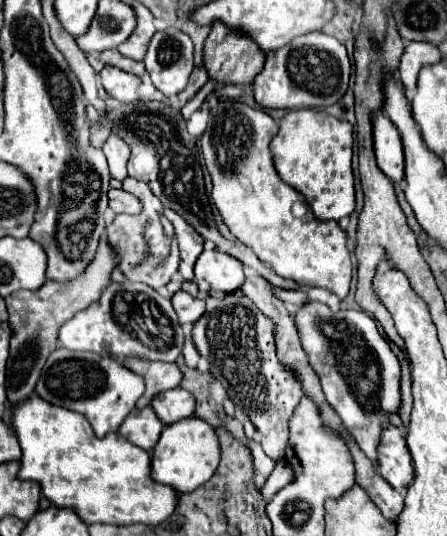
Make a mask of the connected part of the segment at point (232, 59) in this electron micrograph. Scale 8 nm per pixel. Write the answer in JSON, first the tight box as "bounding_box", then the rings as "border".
{"bounding_box":[203,22,265,84],"border":[[[215,22],[203,46],[203,66],[207,70],[209,80],[217,84],[251,84],[255,76],[263,70],[263,62],[265,56],[255,42],[251,42],[243,34],[235,34],[227,30],[221,22]]]}

